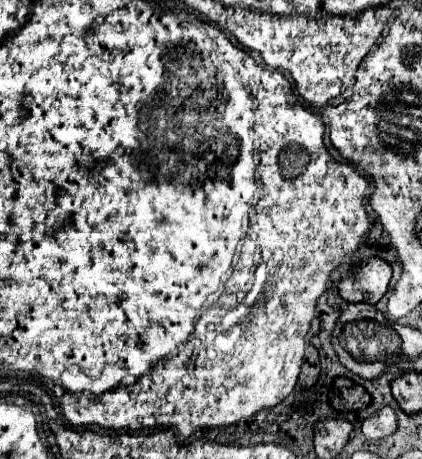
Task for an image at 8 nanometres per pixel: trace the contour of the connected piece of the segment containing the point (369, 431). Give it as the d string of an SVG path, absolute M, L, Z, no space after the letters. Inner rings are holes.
M381 408L375 416L363 420L361 432L369 442L381 442L397 430L397 418L393 408Z

